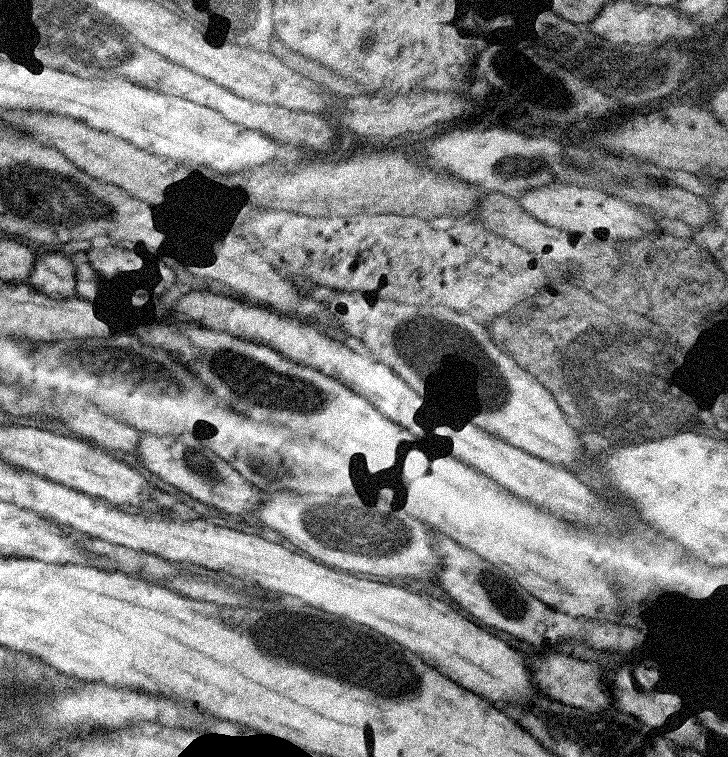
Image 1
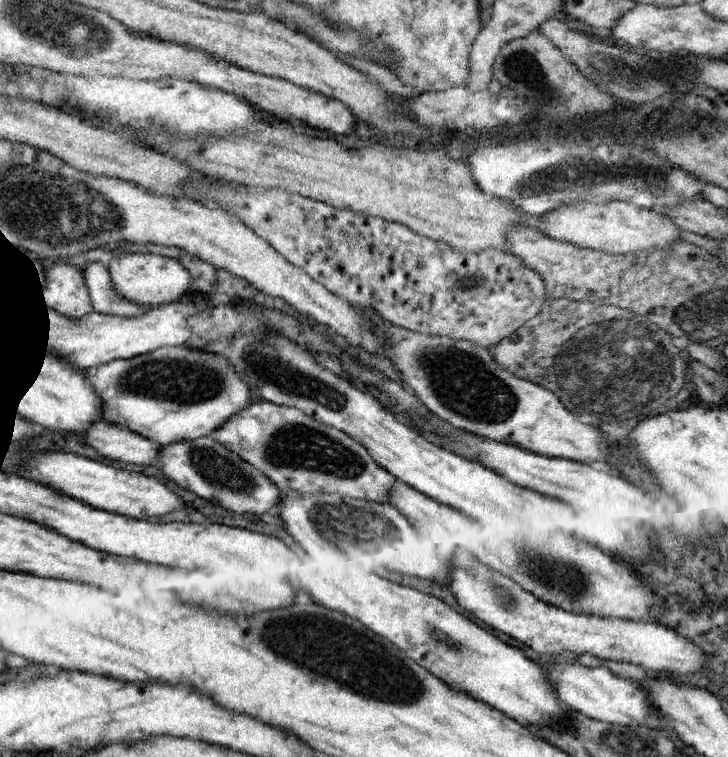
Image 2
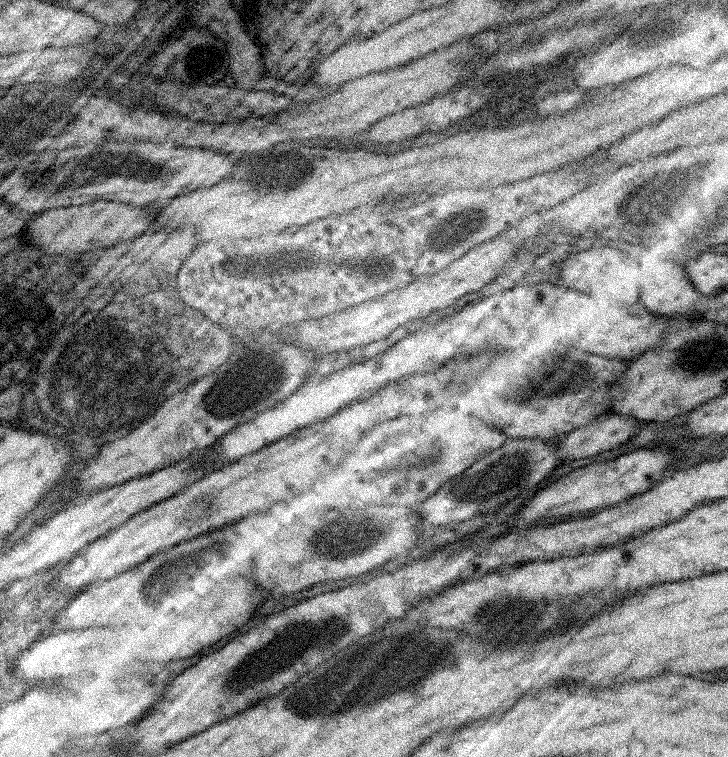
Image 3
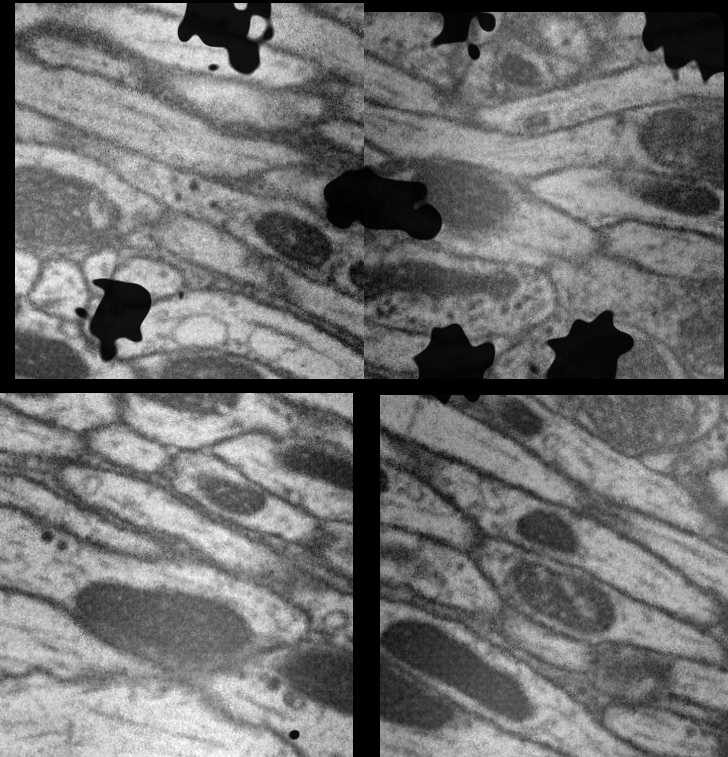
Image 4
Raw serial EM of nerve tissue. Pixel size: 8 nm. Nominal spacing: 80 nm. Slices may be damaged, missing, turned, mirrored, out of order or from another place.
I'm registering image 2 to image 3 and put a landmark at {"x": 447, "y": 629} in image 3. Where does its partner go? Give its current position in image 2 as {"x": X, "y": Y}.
{"x": 283, "y": 618}

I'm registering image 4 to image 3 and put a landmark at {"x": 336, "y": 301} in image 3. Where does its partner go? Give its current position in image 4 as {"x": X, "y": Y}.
{"x": 393, "y": 319}

